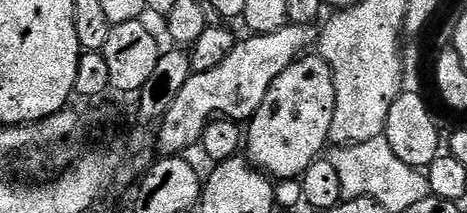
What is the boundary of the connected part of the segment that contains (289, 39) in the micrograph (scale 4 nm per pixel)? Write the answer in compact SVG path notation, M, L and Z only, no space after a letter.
M289 25L278 29L278 33L249 34L247 38L241 38L237 42L236 48L230 53L230 57L226 57L226 61L222 61L222 65L218 65L206 73L193 73L186 81L186 85L182 85L182 93L178 93L178 97L174 97L174 105L170 105L170 109L164 114L164 119L161 120L158 128L158 143L161 148L165 147L168 150L165 152L184 153L187 147L195 148L199 144L206 125L217 117L237 121L251 119L253 113L258 109L258 105L262 105L262 97L266 97L266 89L270 89L270 85L274 85L277 77L311 48L308 47L311 43L313 46L317 42L318 31L312 25L306 27Z

